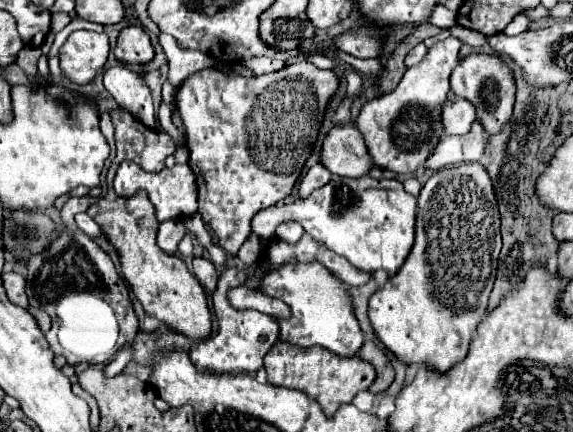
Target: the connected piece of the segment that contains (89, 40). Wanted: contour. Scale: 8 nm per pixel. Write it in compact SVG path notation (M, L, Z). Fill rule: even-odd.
M74 31L60 49L64 75L78 85L90 83L108 59L108 35L94 31Z

